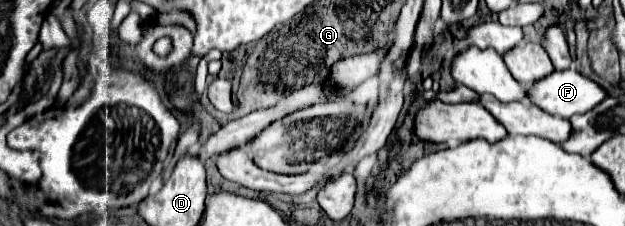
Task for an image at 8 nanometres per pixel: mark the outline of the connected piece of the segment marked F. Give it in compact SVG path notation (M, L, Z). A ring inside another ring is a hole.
M554 71L528 89L530 101L550 115L570 119L600 105L608 93L578 71Z

